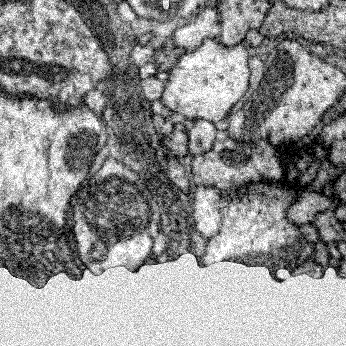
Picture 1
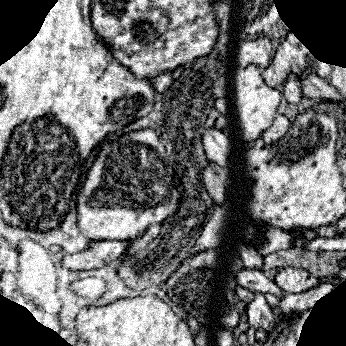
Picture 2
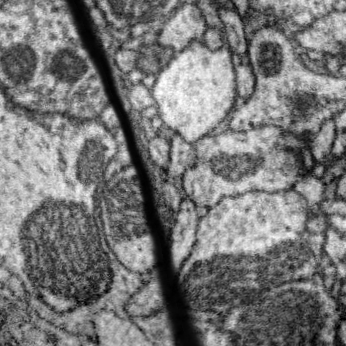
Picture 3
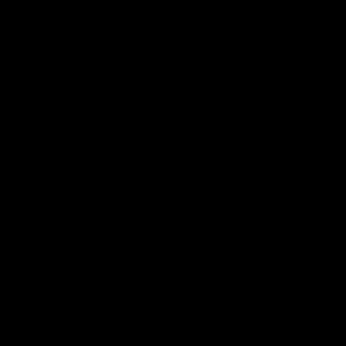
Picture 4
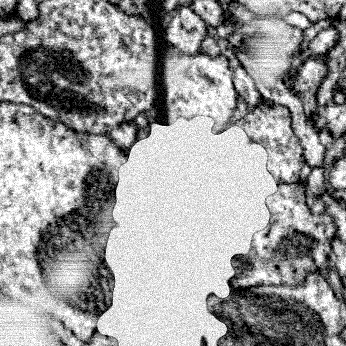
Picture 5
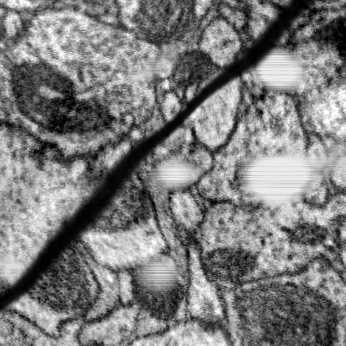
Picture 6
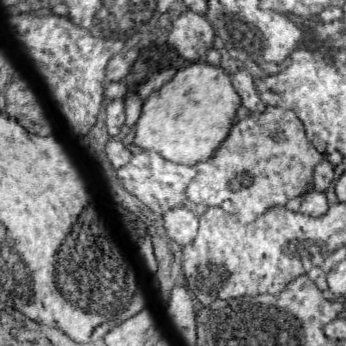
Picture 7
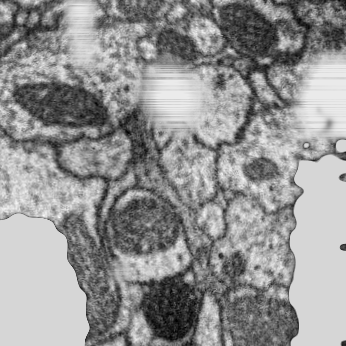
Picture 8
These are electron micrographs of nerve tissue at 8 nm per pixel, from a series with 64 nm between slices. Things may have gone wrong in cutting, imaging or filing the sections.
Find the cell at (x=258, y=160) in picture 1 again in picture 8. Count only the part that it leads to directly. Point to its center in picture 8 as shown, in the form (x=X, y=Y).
(x=289, y=154)

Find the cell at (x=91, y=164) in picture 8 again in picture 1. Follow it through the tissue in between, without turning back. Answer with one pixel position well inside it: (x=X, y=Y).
(x=95, y=101)

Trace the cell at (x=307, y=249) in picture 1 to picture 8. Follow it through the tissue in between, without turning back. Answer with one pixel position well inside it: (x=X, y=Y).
(x=255, y=250)

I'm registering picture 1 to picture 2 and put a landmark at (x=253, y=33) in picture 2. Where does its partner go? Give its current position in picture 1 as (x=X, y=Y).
(x=189, y=16)

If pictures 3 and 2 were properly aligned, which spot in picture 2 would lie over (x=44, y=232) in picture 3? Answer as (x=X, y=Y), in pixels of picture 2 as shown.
(x=31, y=150)

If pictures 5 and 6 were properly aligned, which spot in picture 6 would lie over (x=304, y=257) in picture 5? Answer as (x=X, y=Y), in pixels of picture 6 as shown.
(x=308, y=247)

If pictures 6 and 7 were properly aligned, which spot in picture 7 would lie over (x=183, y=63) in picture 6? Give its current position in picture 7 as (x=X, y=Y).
(x=142, y=60)

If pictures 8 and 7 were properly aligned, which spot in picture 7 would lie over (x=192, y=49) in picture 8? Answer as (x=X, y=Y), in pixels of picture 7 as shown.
(x=176, y=54)

